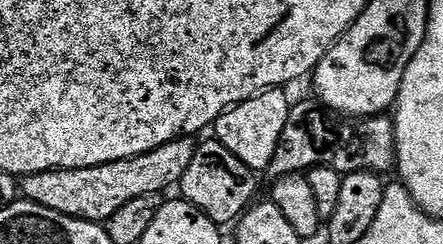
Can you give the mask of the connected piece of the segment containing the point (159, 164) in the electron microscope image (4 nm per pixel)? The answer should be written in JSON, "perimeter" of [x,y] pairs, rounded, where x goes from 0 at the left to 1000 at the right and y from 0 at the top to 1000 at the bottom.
{"perimeter":[[[440,557],[404,561],[366,602],[357,602],[336,627],[323,627],[293,652],[275,652],[257,668],[239,668],[221,684],[194,684],[192,693],[115,693],[93,709],[65,709],[61,725],[43,746],[52,820],[74,824],[95,848],[113,848],[113,865],[131,865],[151,889],[185,898],[187,906],[214,906],[233,914],[257,881],[293,816],[312,816],[318,799],[368,795],[370,775],[404,762],[406,742],[420,717],[420,697],[429,684],[429,664],[438,656],[447,578]]]}

